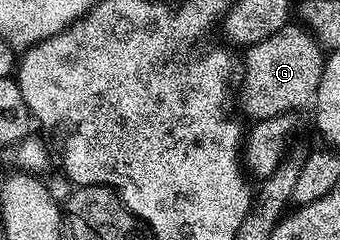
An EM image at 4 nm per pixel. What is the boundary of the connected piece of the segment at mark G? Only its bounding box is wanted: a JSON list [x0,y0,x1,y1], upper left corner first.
[236,21,324,121]

